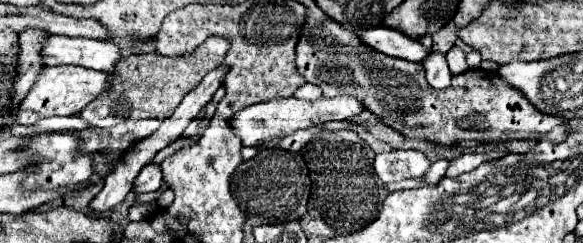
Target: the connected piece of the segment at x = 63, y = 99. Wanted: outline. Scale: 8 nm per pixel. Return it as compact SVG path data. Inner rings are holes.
M57 66L57 68L43 68L21 102L17 110L19 122L31 124L41 118L49 116L75 116L79 114L91 100L95 100L103 90L107 88L107 74L105 72L93 72L87 68L77 68L77 66Z

